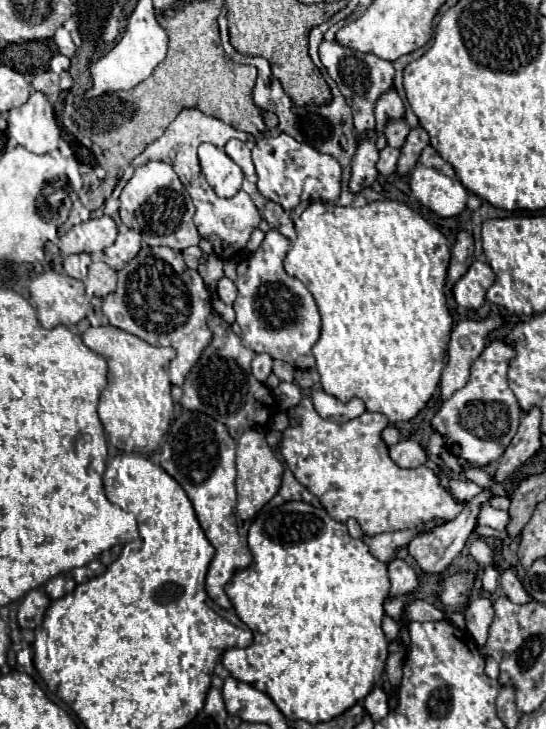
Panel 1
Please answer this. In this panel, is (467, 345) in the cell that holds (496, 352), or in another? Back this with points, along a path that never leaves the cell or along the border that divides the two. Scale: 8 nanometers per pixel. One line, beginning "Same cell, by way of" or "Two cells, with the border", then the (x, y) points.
Two cells, with the border (442, 401), (450, 398), (456, 390), (463, 388), (468, 383), (472, 364), (490, 342)

